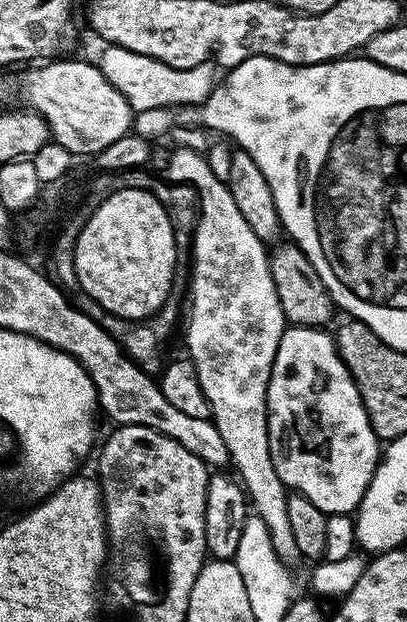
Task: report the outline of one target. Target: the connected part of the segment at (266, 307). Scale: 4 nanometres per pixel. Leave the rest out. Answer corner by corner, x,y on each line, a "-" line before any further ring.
176,147
176,152
167,160
166,179
172,184
182,184
195,189
197,197
197,223
195,226
195,234
193,237
193,267
191,270
191,279
189,281
189,304
191,300
191,317
187,320
187,352
192,366
195,368
195,377
199,379
207,406
209,409
210,419
217,426
217,430
221,434
221,438
227,446
227,454
230,461
234,464
238,477
247,493
247,499
250,507
253,509
254,515
260,516
265,522
265,526
269,530
269,538
273,542
273,550
279,555
280,560
284,562
298,561
300,559
297,550
297,542
293,538
293,530
289,526
289,514
287,513
288,489
283,487
281,478
277,474
277,470
273,466
273,458
269,450
269,430
267,429
267,387
269,386
269,378
273,370
273,362
277,354
277,346
283,337
283,329
288,327
289,321
283,317
281,310
281,302
277,298
277,286
273,286
273,274
271,273
271,262
269,259
268,249
265,247
264,241
257,238
257,234
253,234
253,230
249,226
249,222
245,222
245,217
241,215
241,210
237,210
237,202
233,202
233,194
229,191
226,183
220,178
213,175
213,170
209,170
207,165
207,157
202,152
195,152
192,149

